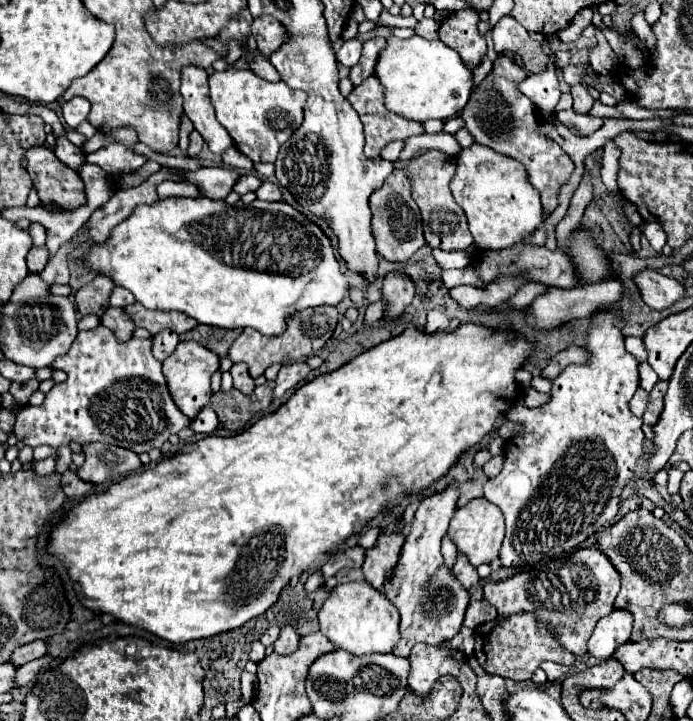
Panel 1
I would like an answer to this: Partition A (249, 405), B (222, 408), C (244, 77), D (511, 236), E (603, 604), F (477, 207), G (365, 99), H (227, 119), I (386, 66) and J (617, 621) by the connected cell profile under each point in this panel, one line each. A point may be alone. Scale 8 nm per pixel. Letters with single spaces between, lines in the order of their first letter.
A B
C H
D F
E
G
I
J

